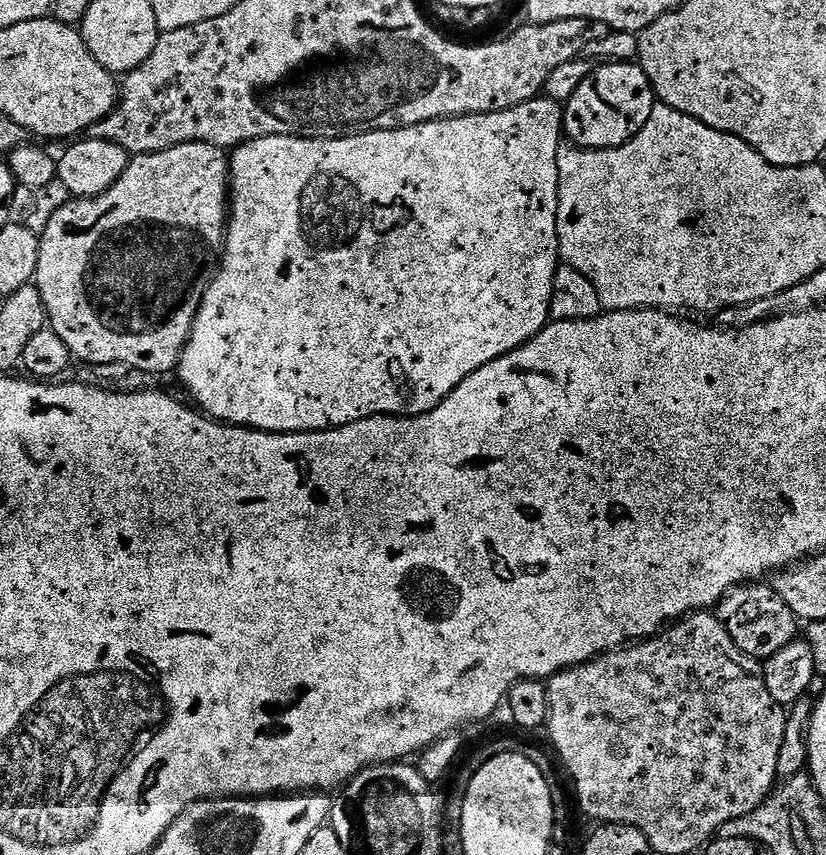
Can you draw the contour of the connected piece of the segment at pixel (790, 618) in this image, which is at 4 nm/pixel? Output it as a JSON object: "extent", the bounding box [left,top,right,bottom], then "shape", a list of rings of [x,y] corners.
{"extent":[718,582,802,662],"shape":[[[749,582],[731,588],[719,602],[718,615],[730,634],[735,651],[745,657],[753,656],[758,662],[765,662],[783,647],[790,646],[802,632],[801,621],[794,610],[790,610],[780,595],[764,582]]]}

